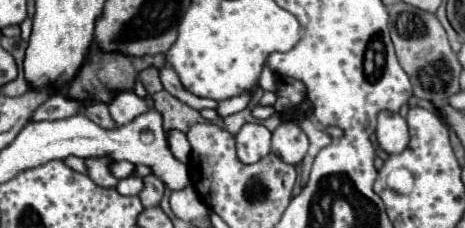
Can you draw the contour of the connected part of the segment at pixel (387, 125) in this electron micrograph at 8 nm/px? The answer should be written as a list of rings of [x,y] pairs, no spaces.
[[[380,112],[376,138],[382,150],[386,150],[388,154],[400,154],[410,140],[406,120],[398,112]]]

